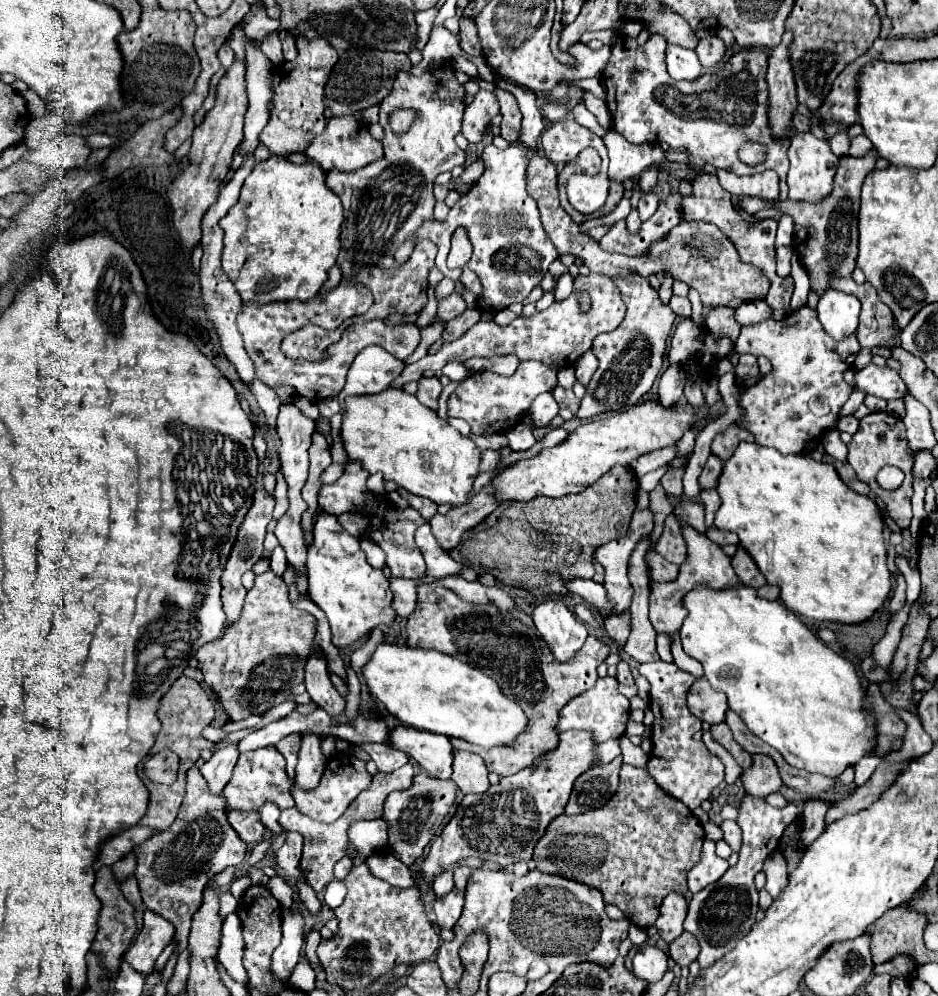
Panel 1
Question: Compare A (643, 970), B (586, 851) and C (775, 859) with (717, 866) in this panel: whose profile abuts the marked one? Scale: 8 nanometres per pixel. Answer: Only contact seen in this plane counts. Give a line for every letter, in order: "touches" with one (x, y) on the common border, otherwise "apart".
A: apart
B: touches (695, 864)
C: apart

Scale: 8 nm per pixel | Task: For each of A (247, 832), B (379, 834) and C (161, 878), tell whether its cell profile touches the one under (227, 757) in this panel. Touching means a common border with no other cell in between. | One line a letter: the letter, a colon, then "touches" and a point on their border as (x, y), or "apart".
A: apart
B: apart
C: touches (207, 784)

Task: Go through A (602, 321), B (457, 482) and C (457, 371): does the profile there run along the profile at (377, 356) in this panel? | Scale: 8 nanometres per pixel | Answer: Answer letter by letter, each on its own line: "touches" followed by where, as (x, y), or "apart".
A: touches (397, 376)
B: touches (361, 394)
C: apart

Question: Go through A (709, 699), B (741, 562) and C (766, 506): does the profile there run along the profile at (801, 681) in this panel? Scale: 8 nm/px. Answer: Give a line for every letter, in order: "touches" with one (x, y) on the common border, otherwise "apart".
A: touches (718, 690)
B: touches (749, 586)
C: touches (790, 609)

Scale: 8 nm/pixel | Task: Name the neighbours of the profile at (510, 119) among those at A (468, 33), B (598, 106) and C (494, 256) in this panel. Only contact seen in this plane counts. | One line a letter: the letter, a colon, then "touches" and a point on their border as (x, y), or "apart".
A: apart
B: apart
C: touches (519, 107)

